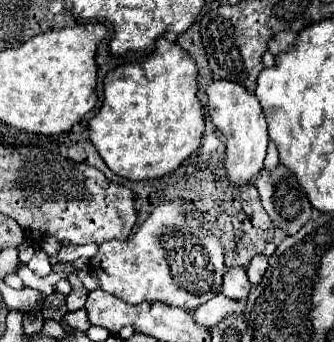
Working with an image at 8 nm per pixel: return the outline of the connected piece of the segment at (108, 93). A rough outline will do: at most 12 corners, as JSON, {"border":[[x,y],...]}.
{"border":[[158,37],[106,73],[88,123],[124,179],[164,177],[200,147],[192,57]]}

